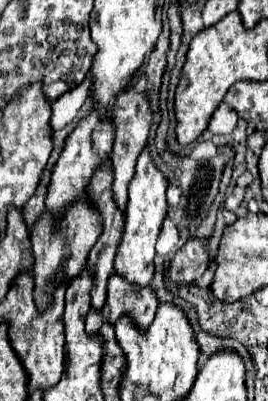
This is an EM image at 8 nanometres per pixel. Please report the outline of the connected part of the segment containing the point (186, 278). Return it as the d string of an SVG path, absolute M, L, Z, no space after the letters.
M189 240L185 248L181 248L167 270L167 278L175 284L193 284L203 276L209 266L209 254L201 240Z

